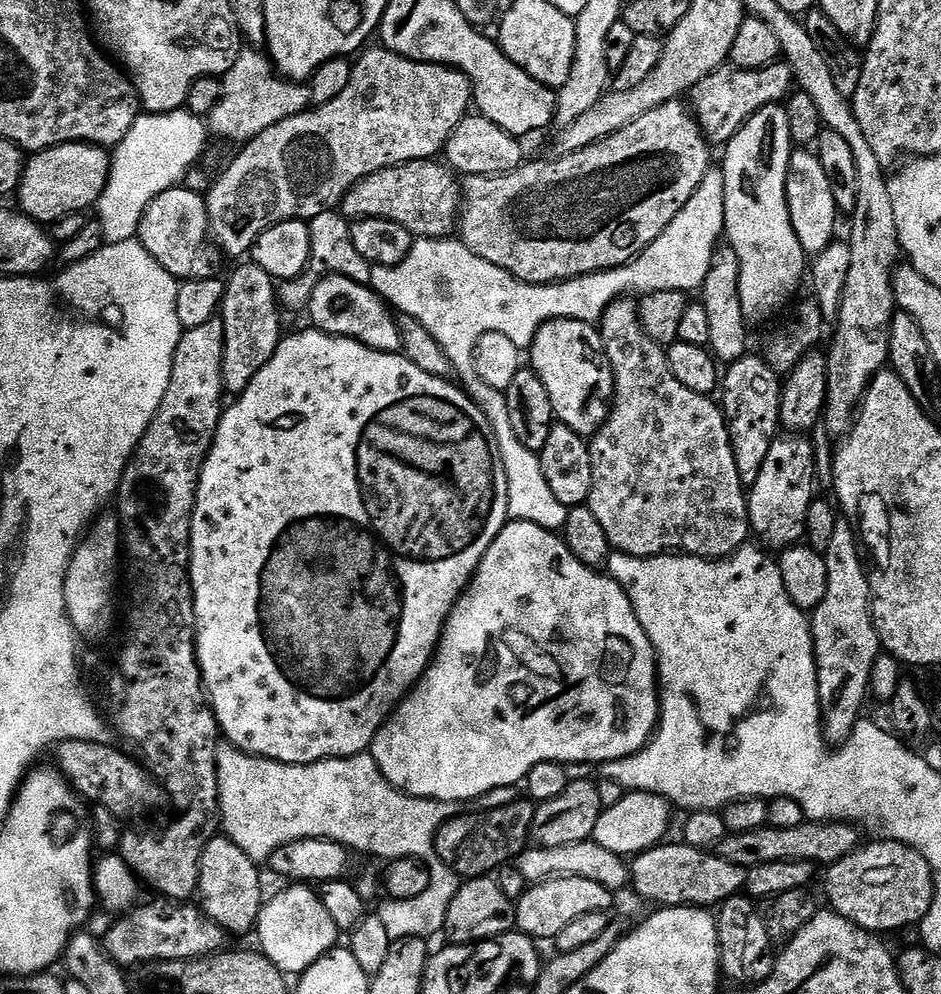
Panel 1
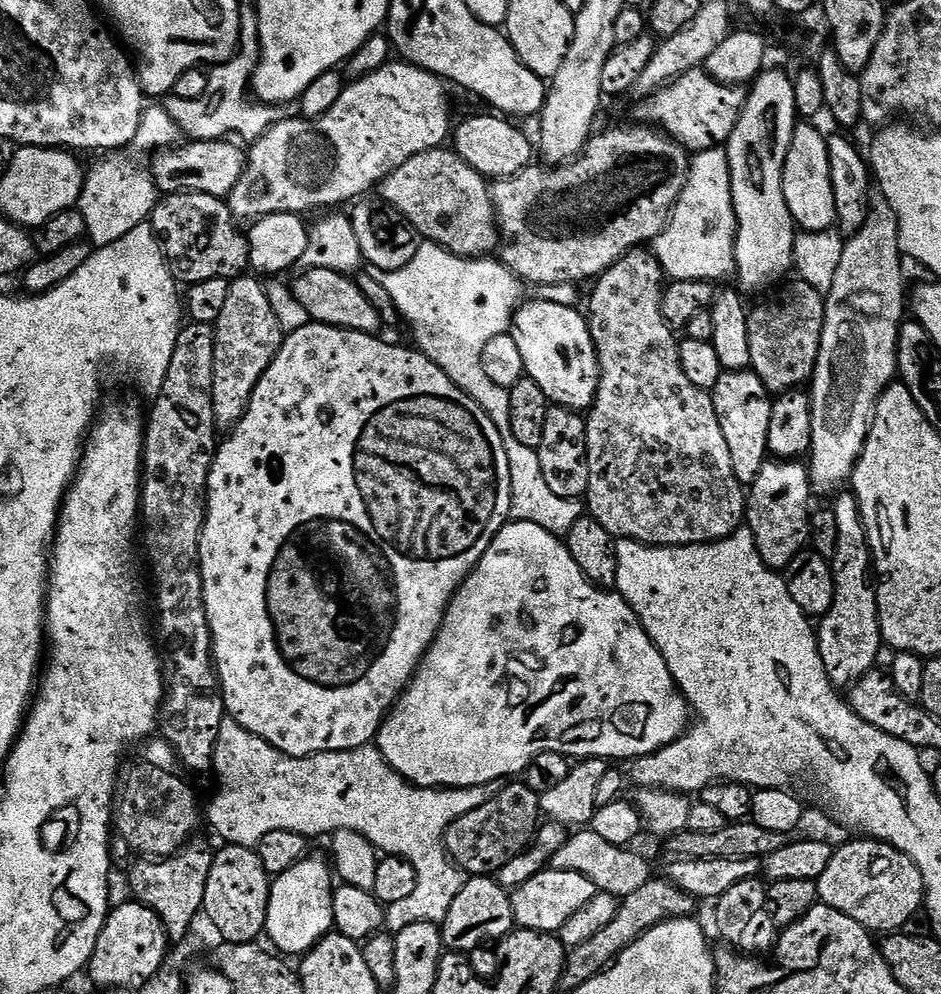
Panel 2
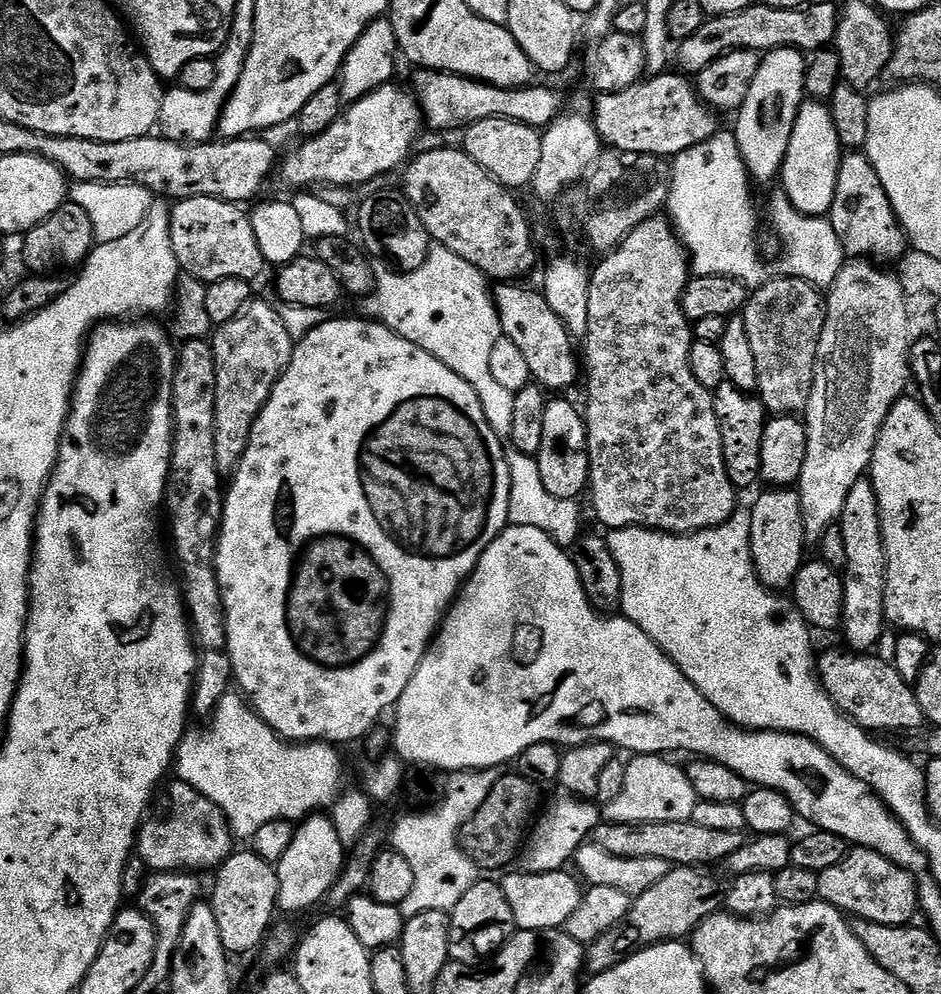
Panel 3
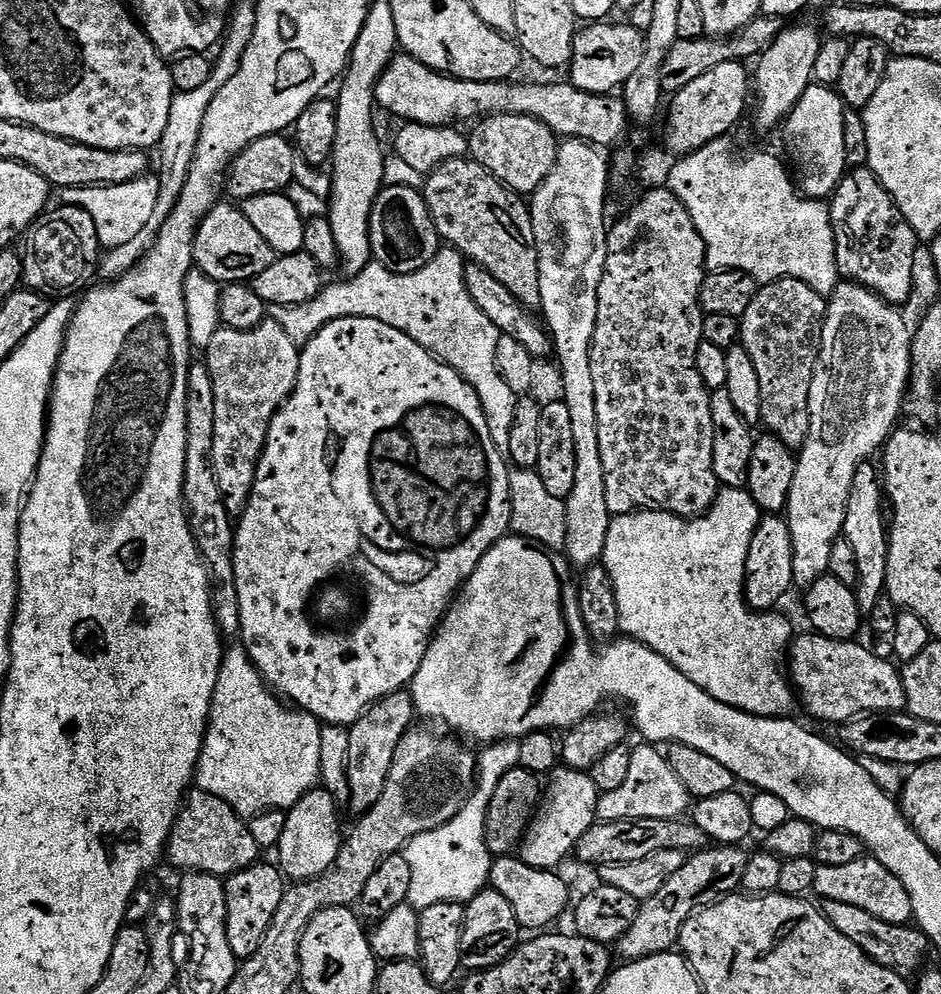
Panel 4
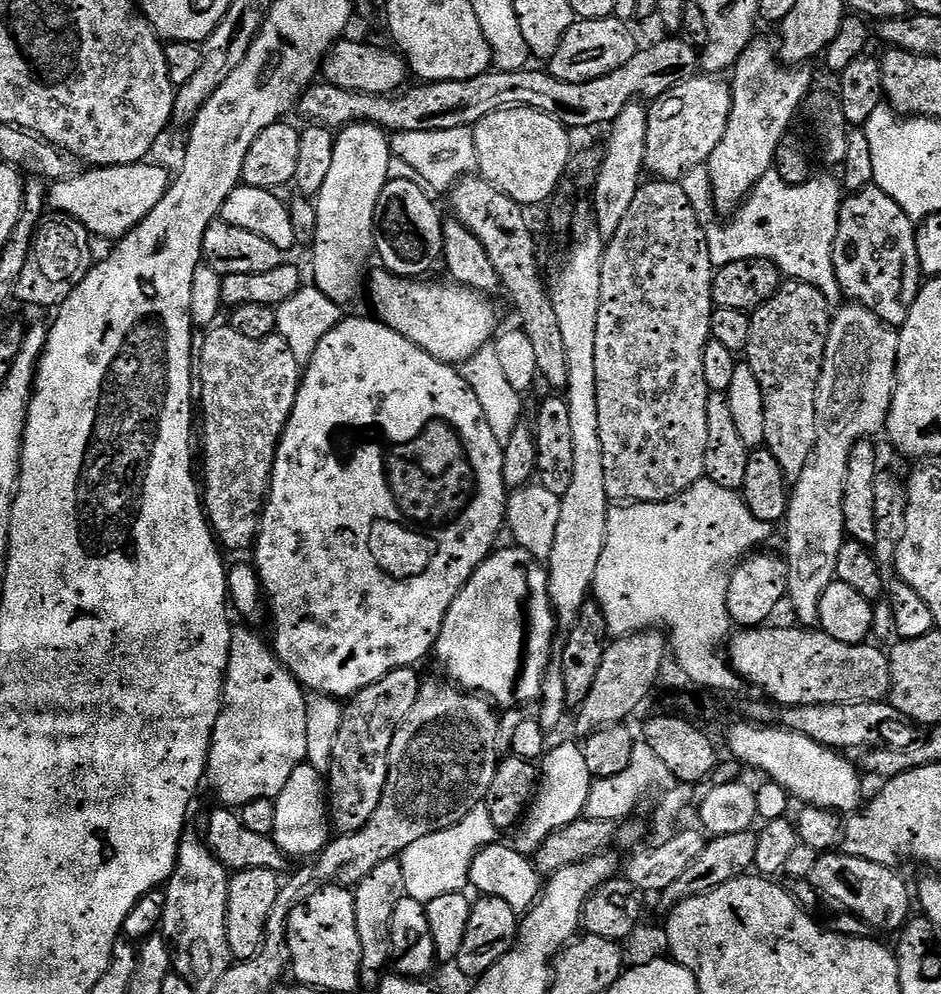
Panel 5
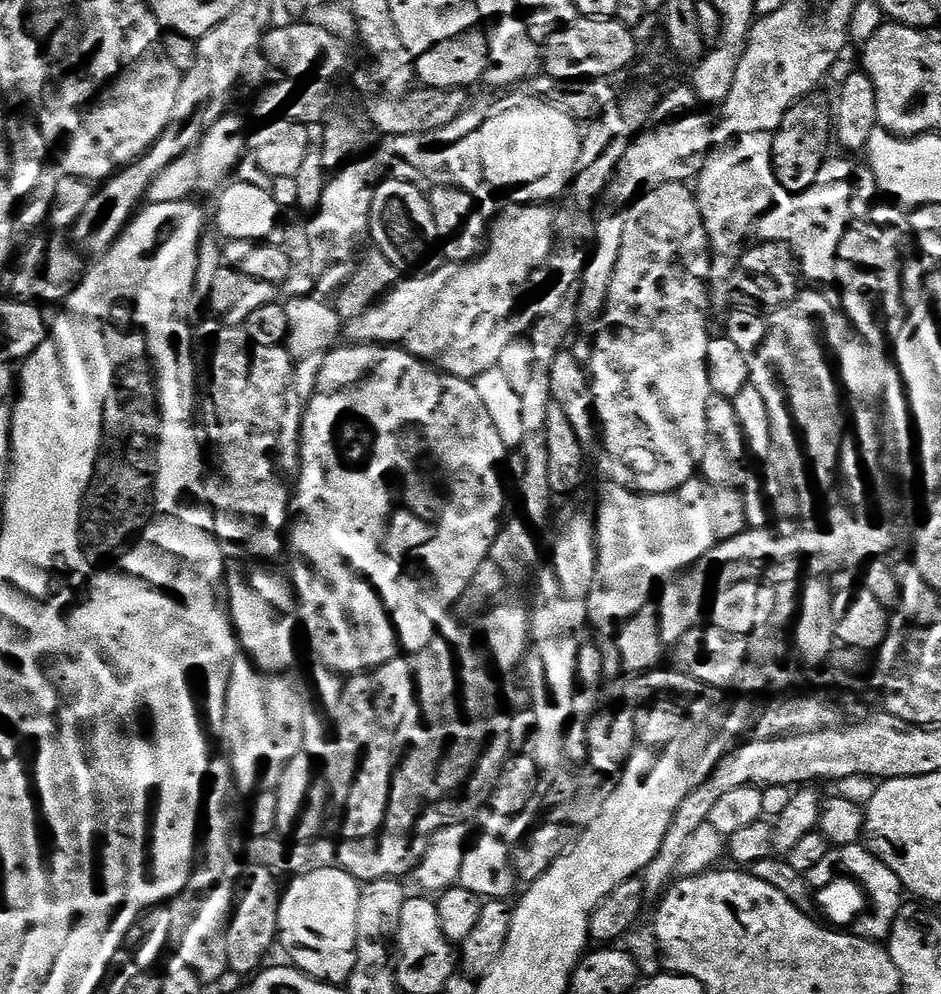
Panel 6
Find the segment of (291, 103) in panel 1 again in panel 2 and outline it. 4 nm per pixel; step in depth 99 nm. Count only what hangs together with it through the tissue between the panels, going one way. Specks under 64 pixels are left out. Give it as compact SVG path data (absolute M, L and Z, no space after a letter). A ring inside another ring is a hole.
M244 2L240 6L240 47L224 64L215 65L208 72L206 94L202 98L183 100L169 95L166 100L168 114L175 127L180 127L188 138L212 138L217 134L241 132L248 142L255 142L265 136L269 128L278 122L289 119L287 107L279 104L264 104L250 98L253 87L253 76L260 62L260 31L258 30L258 14L255 3Z

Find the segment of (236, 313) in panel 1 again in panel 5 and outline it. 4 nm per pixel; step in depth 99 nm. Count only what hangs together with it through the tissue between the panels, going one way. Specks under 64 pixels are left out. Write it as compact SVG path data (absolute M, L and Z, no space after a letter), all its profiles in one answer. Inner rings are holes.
M216 326L207 333L208 336L204 340L204 345L198 348L198 396L204 399L204 476L202 472L202 499L204 501L204 510L208 514L208 523L211 524L213 533L221 545L225 549L228 548L232 552L244 552L253 547L257 536L260 534L260 518L264 515L264 501L268 499L268 490L272 486L272 471L276 462L276 451L280 445L284 431L286 430L286 422L290 418L290 414L294 410L294 402L298 398L298 390L300 389L300 378L302 375L302 365L298 362L298 358L294 358L290 346L286 346L286 342L279 334L270 338L246 338L242 334L238 334L238 330L234 330L231 326Z

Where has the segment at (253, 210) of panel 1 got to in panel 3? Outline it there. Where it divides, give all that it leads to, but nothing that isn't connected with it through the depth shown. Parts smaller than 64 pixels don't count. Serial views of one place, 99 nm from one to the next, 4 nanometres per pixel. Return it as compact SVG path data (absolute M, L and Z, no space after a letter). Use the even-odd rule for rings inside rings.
M395 83L384 84L361 100L351 101L334 126L322 134L307 137L300 142L304 144L279 161L278 176L292 190L312 190L316 188L315 184L348 188L351 184L368 184L396 167L399 169L417 147L422 132L422 113L415 95L407 87L396 87Z

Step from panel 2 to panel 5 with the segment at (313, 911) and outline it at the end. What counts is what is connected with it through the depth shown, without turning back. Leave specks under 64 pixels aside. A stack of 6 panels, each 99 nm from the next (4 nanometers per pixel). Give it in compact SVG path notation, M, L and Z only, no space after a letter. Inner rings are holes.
M310 763L300 764L286 782L286 790L277 796L274 830L271 837L284 852L285 857L309 856L315 858L323 852L330 839L330 805L326 799L328 785L325 773L314 770Z

